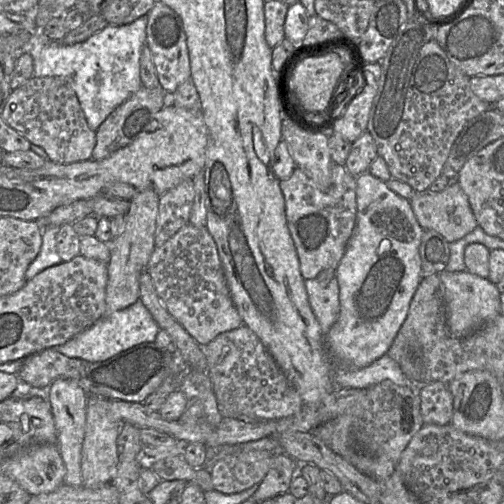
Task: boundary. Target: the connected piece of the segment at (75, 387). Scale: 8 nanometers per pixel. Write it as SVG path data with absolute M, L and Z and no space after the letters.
M59 378L47 388L47 396L57 430L57 446L66 468L64 484L82 486L81 451L86 427L87 393L75 380Z

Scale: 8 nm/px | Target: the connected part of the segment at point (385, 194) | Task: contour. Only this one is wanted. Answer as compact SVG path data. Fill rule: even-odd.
M368 171L356 177L356 222L335 276L339 286L340 311L337 321L325 336L325 347L337 363L363 368L387 354L407 317L423 271L419 248L423 228L418 223L410 201L390 190L386 183Z

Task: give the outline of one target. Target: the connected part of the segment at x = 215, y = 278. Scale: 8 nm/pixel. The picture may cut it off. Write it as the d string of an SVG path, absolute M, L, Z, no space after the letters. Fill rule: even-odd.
M187 223L154 249L147 270L168 312L201 347L219 334L244 324L233 302L217 245L206 226Z

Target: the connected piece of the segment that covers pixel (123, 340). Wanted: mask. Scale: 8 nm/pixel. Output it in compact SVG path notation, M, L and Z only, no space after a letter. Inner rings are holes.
M138 299L125 309L104 315L64 344L52 348L70 358L80 358L88 362L102 362L138 344L154 342L159 330L160 327L150 311Z

